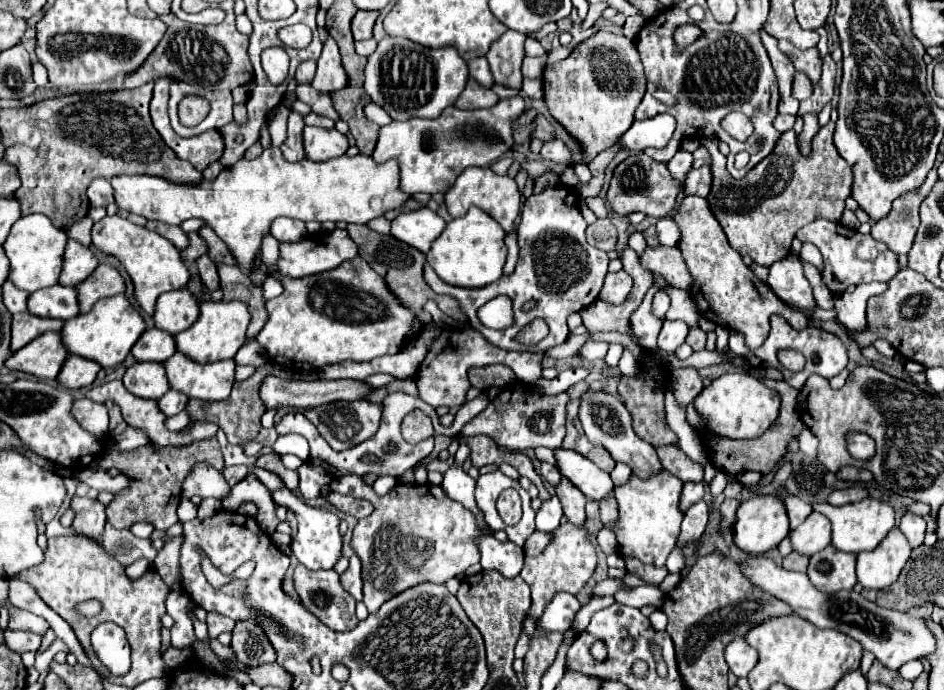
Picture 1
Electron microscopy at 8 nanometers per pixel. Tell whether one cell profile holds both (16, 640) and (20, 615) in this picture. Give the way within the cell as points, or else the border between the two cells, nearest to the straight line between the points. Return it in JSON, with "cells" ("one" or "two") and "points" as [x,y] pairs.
{"cells":"two","points":[[9,629],[14,631],[34,632],[35,634],[40,634],[42,637]]}

